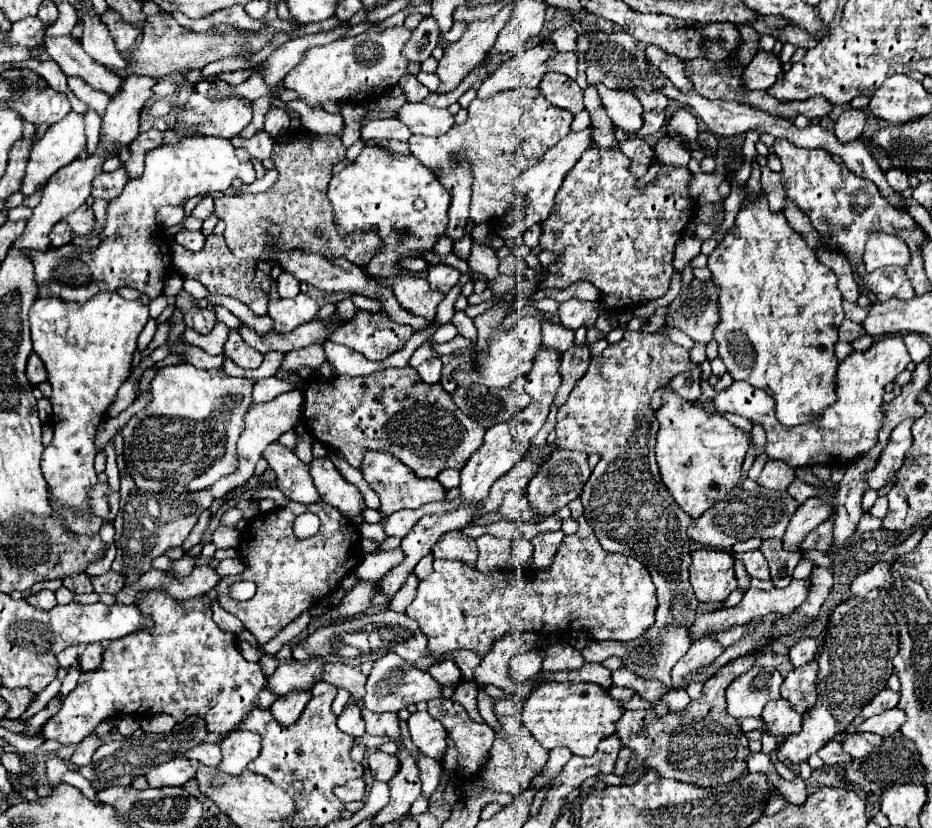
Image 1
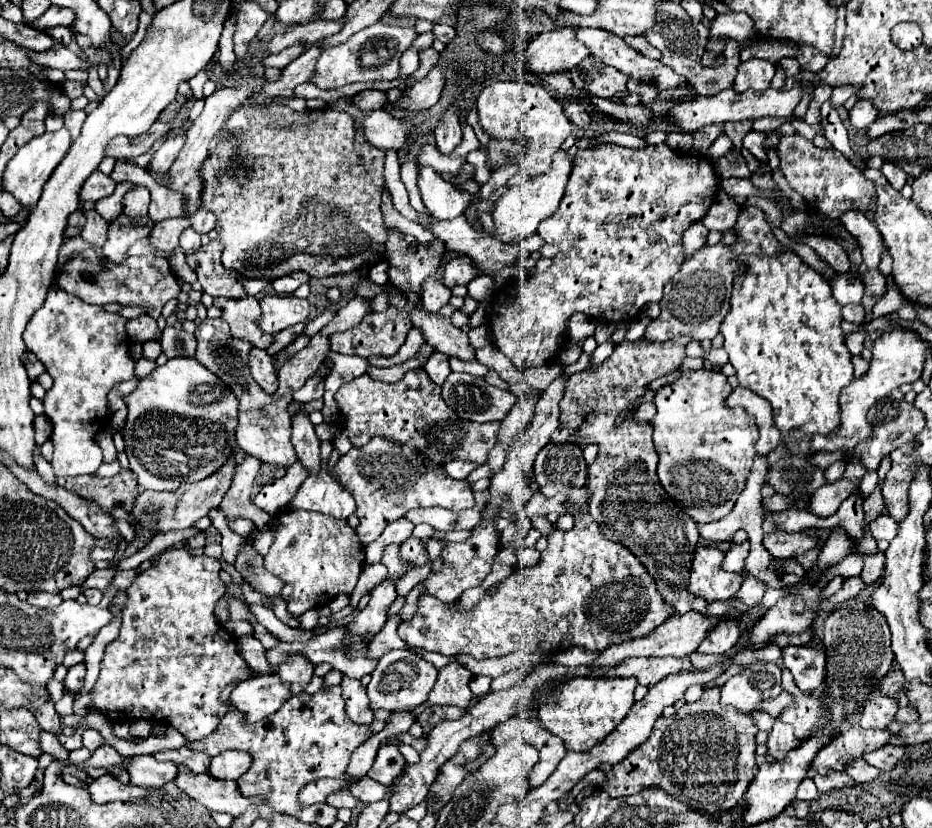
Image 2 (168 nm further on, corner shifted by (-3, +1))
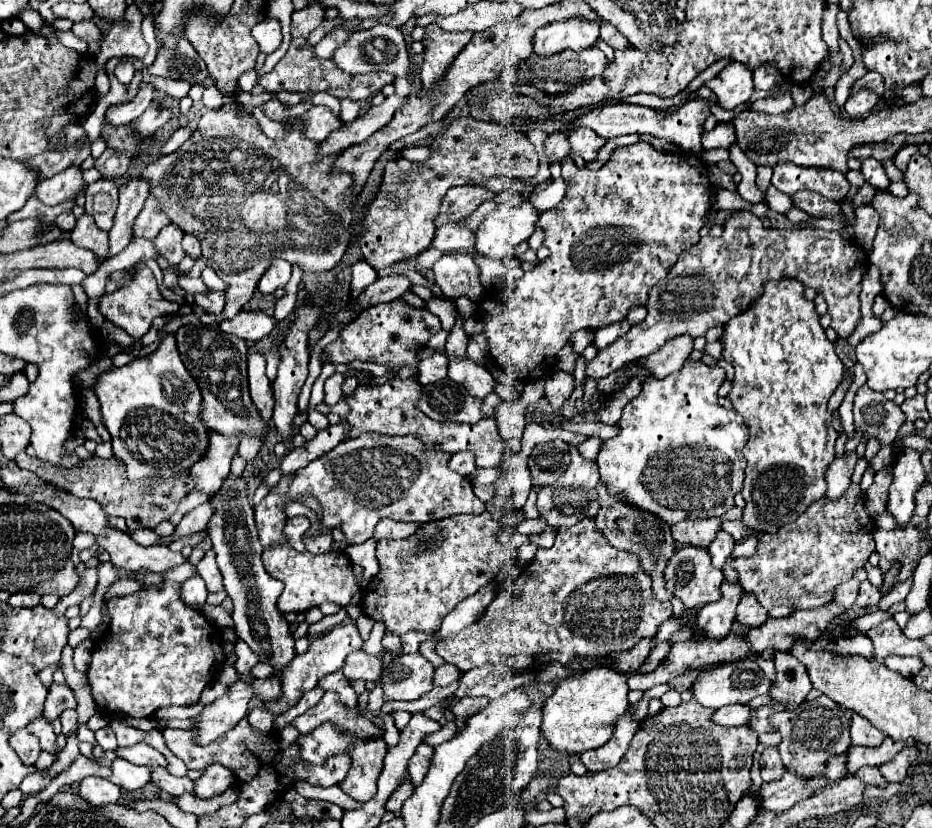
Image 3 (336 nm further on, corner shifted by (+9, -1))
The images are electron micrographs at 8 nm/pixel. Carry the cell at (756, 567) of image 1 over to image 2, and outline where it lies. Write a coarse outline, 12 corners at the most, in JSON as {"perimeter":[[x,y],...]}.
{"perimeter":[[748,540],[730,546],[722,568],[744,574]]}

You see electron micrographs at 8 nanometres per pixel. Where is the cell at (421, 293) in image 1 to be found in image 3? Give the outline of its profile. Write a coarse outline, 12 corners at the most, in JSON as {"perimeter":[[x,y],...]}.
{"perimeter":[[454,120],[388,162],[362,222],[376,272],[430,248],[448,188],[532,178],[526,134]]}

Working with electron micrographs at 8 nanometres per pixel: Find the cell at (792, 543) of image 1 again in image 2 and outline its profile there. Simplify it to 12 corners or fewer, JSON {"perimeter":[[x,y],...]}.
{"perimeter":[[840,478],[816,490],[810,512],[832,516],[858,488],[858,480]]}

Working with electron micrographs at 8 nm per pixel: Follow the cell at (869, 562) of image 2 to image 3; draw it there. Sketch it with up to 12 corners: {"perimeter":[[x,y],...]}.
{"perimeter":[[870,580],[860,584],[858,606],[876,606],[880,590]]}

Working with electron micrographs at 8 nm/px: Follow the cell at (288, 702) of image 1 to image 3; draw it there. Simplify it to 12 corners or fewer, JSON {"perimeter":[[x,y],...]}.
{"perimeter":[[232,476],[210,538],[238,636],[280,672],[294,656],[262,564],[254,508]]}

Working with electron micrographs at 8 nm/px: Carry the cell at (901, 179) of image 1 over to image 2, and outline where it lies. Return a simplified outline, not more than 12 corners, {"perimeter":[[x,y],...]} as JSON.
{"perimeter":[[884,162],[880,172],[894,190],[902,190],[906,174],[898,166]]}

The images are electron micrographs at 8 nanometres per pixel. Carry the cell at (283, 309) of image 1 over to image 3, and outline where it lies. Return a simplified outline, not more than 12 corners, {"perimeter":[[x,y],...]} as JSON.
{"perimeter":[[242,310],[220,328],[242,340],[262,340],[278,326],[264,310]]}

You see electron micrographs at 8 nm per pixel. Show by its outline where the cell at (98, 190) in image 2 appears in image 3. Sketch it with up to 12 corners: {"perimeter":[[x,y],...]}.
{"perimeter":[[82,168],[42,178],[34,190],[48,206],[76,200],[86,190]]}

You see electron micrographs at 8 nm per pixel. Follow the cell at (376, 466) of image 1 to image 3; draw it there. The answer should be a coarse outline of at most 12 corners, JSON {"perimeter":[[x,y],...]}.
{"perimeter":[[362,434],[282,478],[254,510],[282,544],[284,502],[314,494],[348,544],[378,520],[478,514],[468,478],[416,436]]}

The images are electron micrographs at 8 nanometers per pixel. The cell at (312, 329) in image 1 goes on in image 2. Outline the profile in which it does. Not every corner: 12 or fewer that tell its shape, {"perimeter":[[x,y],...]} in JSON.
{"perimeter":[[254,296],[216,298],[236,338],[266,350],[272,334],[256,326]]}

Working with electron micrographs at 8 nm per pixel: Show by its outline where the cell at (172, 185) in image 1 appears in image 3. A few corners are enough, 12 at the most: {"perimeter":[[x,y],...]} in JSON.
{"perimeter":[[148,266],[130,270],[132,282],[102,296],[100,310],[132,338],[154,318],[180,306],[160,296]]}

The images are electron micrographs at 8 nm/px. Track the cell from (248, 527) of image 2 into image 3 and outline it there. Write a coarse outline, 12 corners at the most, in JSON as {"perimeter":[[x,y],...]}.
{"perimeter":[[154,530],[130,532],[138,544],[158,544],[164,538]]}

